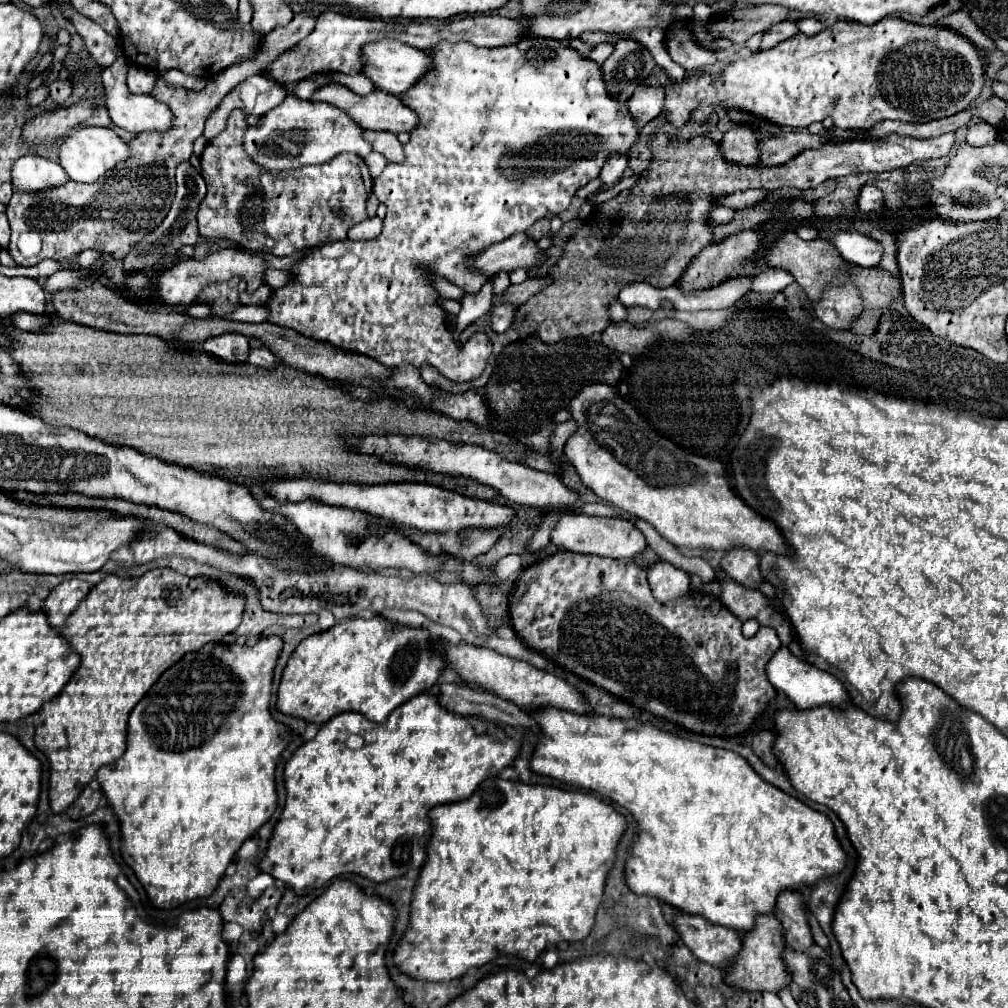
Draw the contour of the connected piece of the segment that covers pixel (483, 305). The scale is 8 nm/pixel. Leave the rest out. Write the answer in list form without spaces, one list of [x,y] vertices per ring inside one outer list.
[[[489,278],[477,295],[466,295],[462,301],[462,310],[457,316],[456,330],[453,332],[454,341],[462,346],[460,333],[469,324],[486,314],[491,309],[493,279]]]

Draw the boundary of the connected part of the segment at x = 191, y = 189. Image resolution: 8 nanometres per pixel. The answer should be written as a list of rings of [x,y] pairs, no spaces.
[[[180,163],[176,167],[176,197],[172,201],[170,213],[166,215],[166,219],[160,223],[158,229],[148,233],[148,237],[144,241],[140,241],[140,245],[134,245],[132,251],[122,259],[126,271],[144,269],[148,265],[154,265],[164,255],[178,253],[180,247],[184,247],[184,245],[194,245],[198,239],[196,213],[198,213],[200,201],[204,201],[204,195],[206,195],[206,183],[204,183],[202,175],[198,173],[198,169],[192,163]]]

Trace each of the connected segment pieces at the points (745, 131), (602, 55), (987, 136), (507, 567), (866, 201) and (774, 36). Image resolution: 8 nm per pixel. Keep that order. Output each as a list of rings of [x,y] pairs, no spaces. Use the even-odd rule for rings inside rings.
[[[734,125],[724,133],[720,147],[728,161],[756,165],[760,161],[760,139],[750,125]]]
[[[598,43],[588,57],[596,59],[598,63],[604,63],[614,53],[614,47],[616,47],[616,43]]]
[[[974,123],[968,127],[966,141],[970,145],[992,145],[996,141],[996,129],[988,123]]]
[[[508,555],[496,563],[496,575],[500,581],[516,581],[518,573],[522,571],[522,557],[520,555]]]
[[[864,185],[860,195],[858,195],[858,209],[868,213],[868,211],[876,211],[880,213],[882,211],[882,191],[874,185]]]
[[[780,21],[776,23],[772,29],[768,29],[764,33],[764,39],[760,43],[760,49],[770,49],[770,47],[776,47],[778,43],[794,37],[798,33],[798,25],[796,21]]]

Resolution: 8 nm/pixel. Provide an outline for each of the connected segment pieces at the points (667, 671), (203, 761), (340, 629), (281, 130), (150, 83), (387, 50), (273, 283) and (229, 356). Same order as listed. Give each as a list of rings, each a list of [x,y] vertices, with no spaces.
[[[558,551],[556,555],[550,555],[544,561],[528,567],[524,571],[524,575],[520,577],[518,589],[510,601],[510,625],[514,627],[518,637],[524,639],[524,643],[528,643],[528,647],[548,655],[556,665],[560,665],[572,673],[578,673],[578,677],[584,677],[586,681],[594,683],[596,687],[602,687],[604,691],[620,697],[626,703],[636,705],[638,709],[650,711],[652,715],[658,715],[666,721],[672,721],[672,723],[676,723],[692,733],[698,733],[698,735],[708,735],[708,737],[746,735],[752,729],[752,725],[760,719],[760,715],[764,713],[766,707],[770,705],[770,701],[776,697],[776,689],[766,677],[766,665],[782,645],[778,639],[778,633],[772,627],[760,627],[754,637],[744,637],[742,629],[740,629],[740,619],[736,615],[732,615],[730,609],[722,601],[712,599],[710,595],[694,595],[692,593],[690,597],[684,597],[680,601],[672,601],[672,603],[664,605],[664,603],[654,599],[646,577],[648,577],[646,569],[642,569],[634,561],[618,561],[618,559],[606,559],[606,557],[596,557],[596,555]]]
[[[268,635],[258,639],[254,645],[240,645],[240,643],[208,643],[198,651],[186,653],[178,663],[174,663],[166,673],[160,675],[160,679],[150,687],[150,691],[142,697],[142,701],[132,709],[128,719],[128,743],[126,753],[116,759],[112,765],[104,765],[98,771],[98,783],[104,795],[108,797],[110,805],[114,807],[114,813],[120,819],[122,825],[122,857],[124,861],[134,869],[138,881],[142,883],[150,901],[160,909],[170,909],[178,903],[196,899],[196,897],[210,897],[222,875],[226,873],[226,867],[232,863],[236,851],[240,845],[250,839],[276,811],[278,807],[278,791],[276,791],[276,763],[286,749],[286,745],[292,741],[294,733],[278,723],[270,713],[270,699],[272,699],[272,681],[274,681],[274,669],[280,657],[280,651],[284,647],[282,637]]]
[[[374,615],[372,619],[348,619],[326,631],[308,635],[296,647],[282,673],[278,687],[278,709],[310,723],[326,723],[344,711],[356,711],[374,723],[384,723],[392,709],[438,683],[440,673],[446,667],[444,653],[438,649],[440,641],[442,639],[434,637],[426,627],[408,627],[382,615]]]
[[[288,95],[284,105],[268,111],[260,125],[250,127],[244,135],[246,153],[264,169],[298,169],[304,165],[320,165],[340,153],[356,153],[366,157],[372,151],[372,143],[364,141],[366,129],[360,129],[356,121],[342,109],[328,103],[314,103]]]
[[[132,65],[128,71],[128,89],[132,93],[152,95],[152,87],[156,87],[156,81],[158,81],[158,73],[152,73],[152,69],[140,69]]]
[[[382,39],[376,43],[364,45],[364,69],[362,71],[374,81],[378,89],[400,97],[406,93],[406,89],[410,89],[416,81],[420,81],[420,77],[432,71],[432,55],[422,49],[414,49],[406,43],[400,43],[400,41]]]
[[[268,269],[264,275],[264,283],[270,285],[272,289],[280,289],[284,285],[288,285],[290,281],[290,273],[288,271],[278,271],[278,269]]]
[[[224,333],[223,335],[207,339],[202,344],[203,351],[214,353],[216,357],[238,363],[246,361],[246,347],[250,345],[250,337],[242,333]]]

